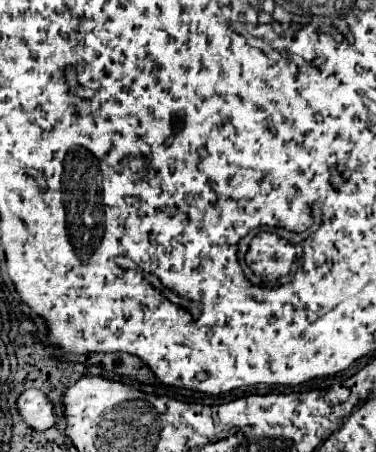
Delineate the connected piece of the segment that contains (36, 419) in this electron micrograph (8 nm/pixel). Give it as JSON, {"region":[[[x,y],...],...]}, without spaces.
{"region":[[[26,389],[16,405],[24,423],[34,431],[46,431],[56,423],[54,407],[40,389]]]}

